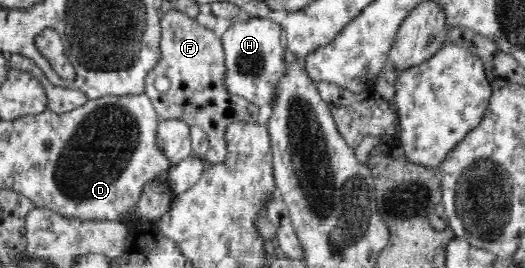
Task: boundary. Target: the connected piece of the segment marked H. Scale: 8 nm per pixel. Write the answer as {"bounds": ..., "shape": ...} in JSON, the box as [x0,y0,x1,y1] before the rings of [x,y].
{"bounds":[221,17,286,107],"shape":[[[244,17],[235,20],[221,38],[226,57],[228,90],[234,95],[246,97],[258,107],[270,105],[276,82],[280,82],[285,69],[286,50],[280,25],[262,17]]]}

